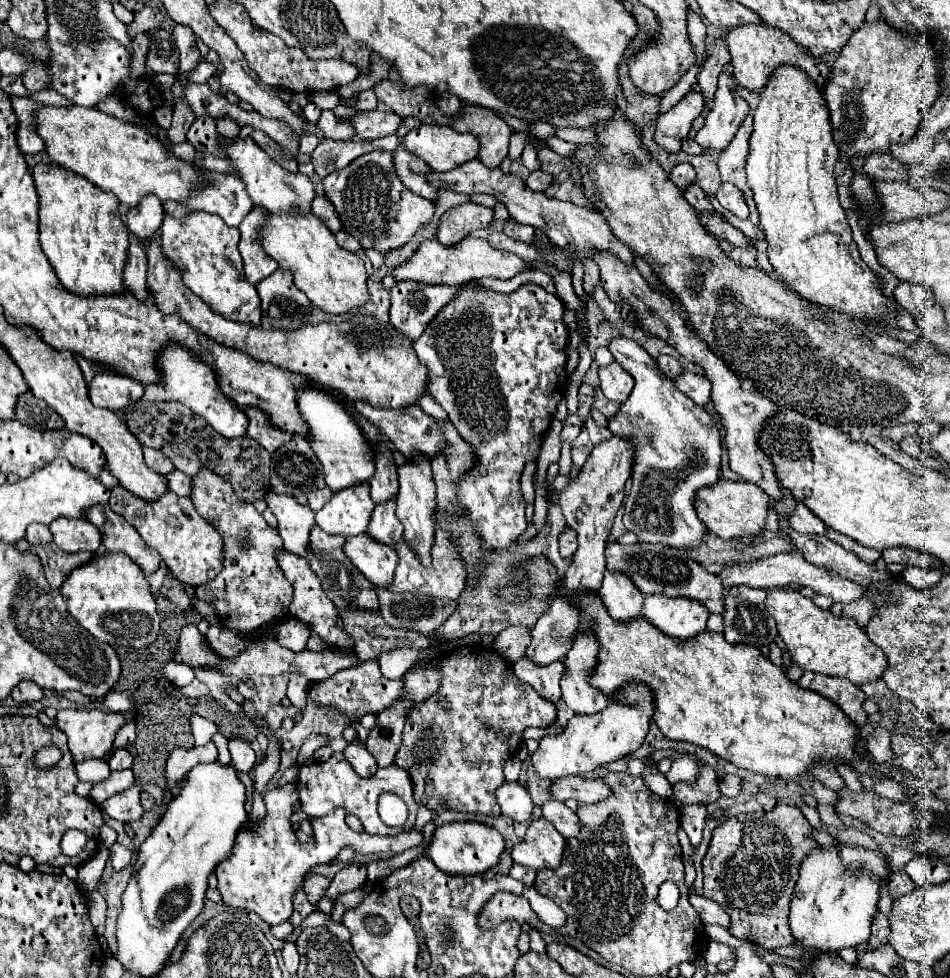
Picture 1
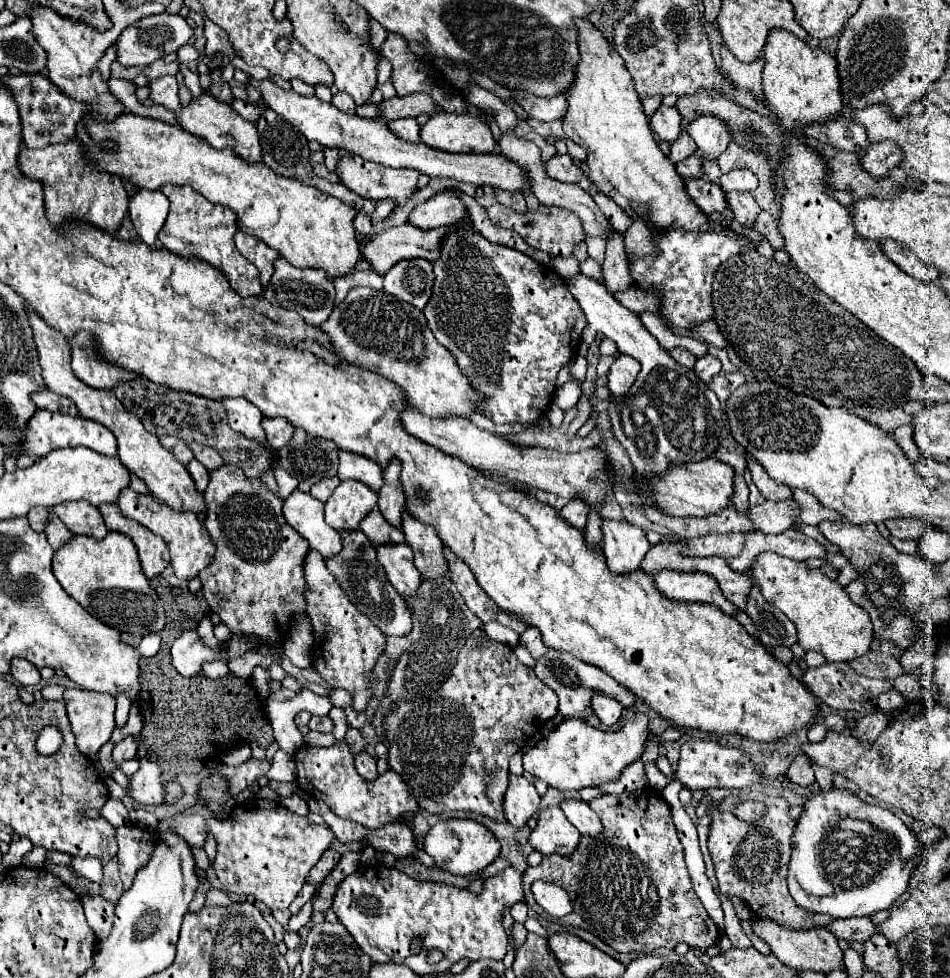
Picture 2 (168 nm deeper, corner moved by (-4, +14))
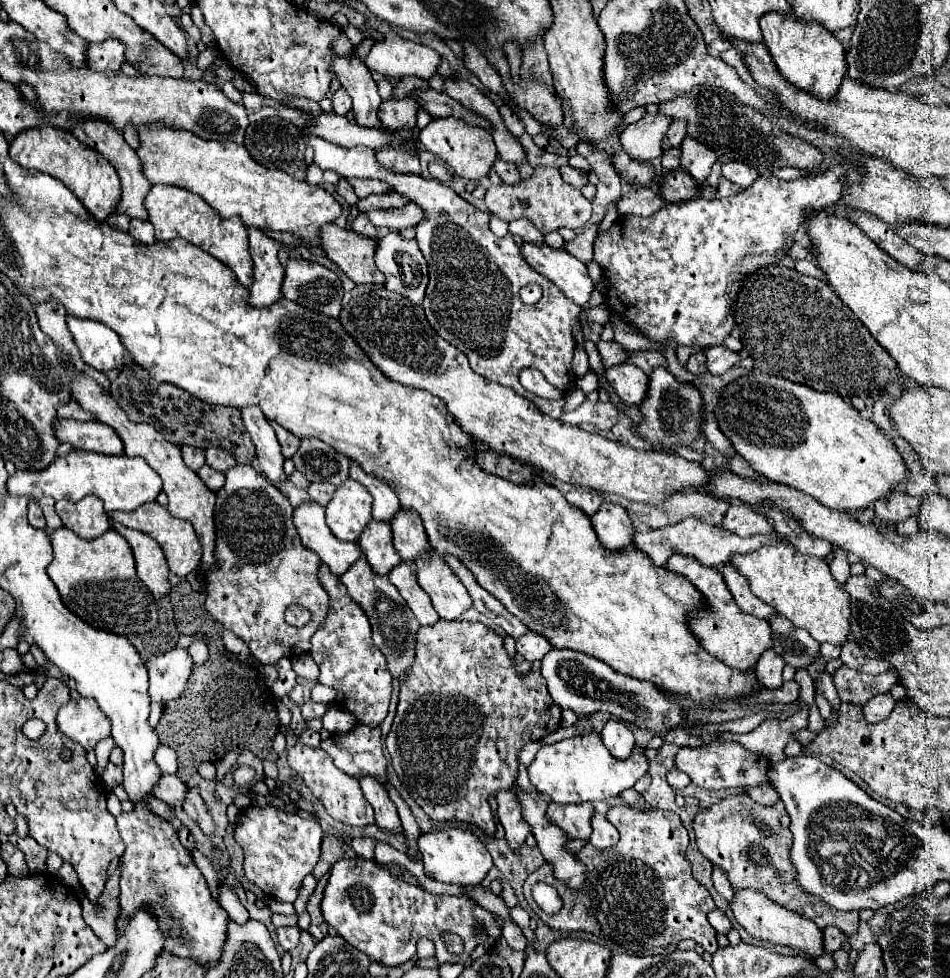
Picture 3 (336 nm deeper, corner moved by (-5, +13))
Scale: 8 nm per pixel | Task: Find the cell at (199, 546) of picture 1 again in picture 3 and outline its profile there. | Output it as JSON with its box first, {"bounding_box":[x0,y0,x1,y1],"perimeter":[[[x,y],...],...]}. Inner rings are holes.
{"bounding_box":[109,503,201,577],"perimeter":[[[145,503],[143,507],[139,507],[137,511],[131,511],[131,513],[123,513],[123,511],[113,511],[109,513],[109,519],[115,521],[115,523],[121,523],[129,529],[135,529],[135,531],[141,531],[141,533],[147,533],[149,537],[153,537],[163,553],[165,553],[165,559],[167,559],[167,565],[171,569],[171,573],[179,575],[179,577],[185,577],[187,573],[191,573],[193,569],[199,567],[199,561],[201,561],[201,543],[193,531],[193,527],[187,523],[187,521],[181,521],[181,519],[175,519],[165,507],[161,507],[159,503]]]}

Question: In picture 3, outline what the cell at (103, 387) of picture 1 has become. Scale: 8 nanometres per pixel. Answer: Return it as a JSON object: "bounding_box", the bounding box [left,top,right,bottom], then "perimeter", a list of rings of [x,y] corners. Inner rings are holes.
{"bounding_box":[67,315,125,373],"perimeter":[[[67,315],[67,327],[73,335],[73,341],[79,347],[81,359],[93,369],[107,373],[111,369],[123,369],[125,347],[119,335],[99,321],[79,319]]]}

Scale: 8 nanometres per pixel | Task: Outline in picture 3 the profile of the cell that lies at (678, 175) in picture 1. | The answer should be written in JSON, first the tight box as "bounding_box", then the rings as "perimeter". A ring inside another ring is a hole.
{"bounding_box":[663,119,685,149],"perimeter":[[[673,119],[673,121],[669,123],[669,131],[667,131],[667,135],[665,135],[663,149],[679,147],[683,139],[685,139],[685,121],[681,121],[681,119]]]}

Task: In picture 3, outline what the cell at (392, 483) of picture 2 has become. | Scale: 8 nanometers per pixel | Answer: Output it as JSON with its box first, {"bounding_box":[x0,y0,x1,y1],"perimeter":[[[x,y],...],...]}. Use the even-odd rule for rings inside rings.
{"bounding_box":[391,509,431,561],"perimeter":[[[401,509],[391,521],[391,531],[395,549],[403,561],[417,561],[419,557],[431,553],[431,545],[417,513]]]}

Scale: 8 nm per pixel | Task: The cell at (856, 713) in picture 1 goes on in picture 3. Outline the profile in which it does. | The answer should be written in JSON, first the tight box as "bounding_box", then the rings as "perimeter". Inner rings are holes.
{"bounding_box":[833,665,899,705],"perimeter":[[[843,665],[833,675],[833,683],[837,685],[841,701],[853,705],[865,705],[871,697],[879,693],[889,693],[893,685],[899,683],[899,675],[893,669],[885,671],[883,675],[869,675]]]}

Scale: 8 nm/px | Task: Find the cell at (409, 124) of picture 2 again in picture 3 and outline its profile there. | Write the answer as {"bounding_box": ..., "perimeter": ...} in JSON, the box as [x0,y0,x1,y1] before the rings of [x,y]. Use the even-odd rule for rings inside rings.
{"bounding_box":[379,97,417,131],"perimeter":[[[389,97],[379,105],[379,119],[383,125],[391,131],[397,131],[401,127],[413,127],[417,121],[417,103],[413,97],[403,97],[403,99],[393,99]]]}

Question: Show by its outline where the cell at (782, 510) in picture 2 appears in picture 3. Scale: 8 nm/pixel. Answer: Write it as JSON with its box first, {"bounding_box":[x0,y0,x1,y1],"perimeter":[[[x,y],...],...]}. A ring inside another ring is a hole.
{"bounding_box":[723,501,773,537],"perimeter":[[[733,501],[729,511],[725,513],[723,525],[725,531],[735,533],[739,537],[753,537],[753,535],[771,535],[773,533],[773,525],[769,523],[769,519],[757,511],[747,507],[741,501]]]}

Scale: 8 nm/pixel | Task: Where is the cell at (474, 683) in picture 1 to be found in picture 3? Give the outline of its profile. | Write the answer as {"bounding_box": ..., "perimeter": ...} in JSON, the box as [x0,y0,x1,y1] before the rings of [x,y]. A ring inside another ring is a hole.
{"bounding_box":[385,619,561,835],"perimeter":[[[439,619],[431,627],[421,627],[416,636],[416,654],[413,665],[407,671],[407,679],[400,684],[399,703],[397,706],[397,715],[391,725],[389,735],[385,739],[387,751],[391,755],[391,765],[403,785],[403,789],[411,795],[411,799],[433,819],[433,821],[465,821],[473,823],[479,827],[485,835],[495,835],[497,825],[493,819],[493,811],[487,805],[487,797],[501,791],[501,789],[511,789],[515,779],[517,779],[517,751],[529,741],[541,741],[545,735],[557,731],[561,727],[561,707],[553,705],[551,695],[547,693],[547,683],[541,673],[531,671],[527,677],[517,677],[511,665],[511,659],[503,647],[503,637],[499,637],[493,629],[485,627],[483,623],[471,623],[471,621],[443,621]]]}

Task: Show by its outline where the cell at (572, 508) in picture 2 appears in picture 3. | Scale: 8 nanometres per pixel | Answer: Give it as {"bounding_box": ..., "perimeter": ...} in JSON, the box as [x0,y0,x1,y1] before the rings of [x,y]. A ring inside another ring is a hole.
{"bounding_box":[565,487,603,517],"perimeter":[[[573,487],[565,497],[567,497],[567,501],[569,501],[571,505],[583,509],[589,517],[599,509],[599,505],[601,505],[601,501],[603,501],[603,499],[597,497],[593,491],[585,491],[585,489],[577,489],[577,487]]]}

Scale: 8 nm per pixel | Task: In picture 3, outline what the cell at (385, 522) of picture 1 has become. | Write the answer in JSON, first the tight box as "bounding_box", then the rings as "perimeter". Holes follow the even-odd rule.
{"bounding_box":[357,521,401,575],"perimeter":[[[371,521],[365,531],[361,533],[361,539],[357,541],[361,545],[361,551],[369,563],[369,567],[377,575],[387,575],[393,567],[401,563],[395,547],[393,547],[393,535],[389,523]]]}

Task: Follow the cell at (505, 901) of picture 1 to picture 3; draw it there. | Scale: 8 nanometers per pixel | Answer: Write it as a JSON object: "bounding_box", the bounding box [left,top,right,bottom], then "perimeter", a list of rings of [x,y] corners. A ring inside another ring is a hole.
{"bounding_box":[523,807,717,955],"perimeter":[[[613,807],[607,815],[621,833],[621,839],[611,849],[597,849],[589,843],[577,853],[587,865],[587,881],[583,891],[563,887],[553,879],[553,867],[545,863],[533,871],[525,885],[523,895],[529,907],[557,931],[585,931],[597,937],[605,937],[625,951],[645,955],[655,947],[677,945],[683,939],[693,939],[705,949],[705,953],[717,951],[715,929],[707,921],[707,913],[715,909],[709,891],[699,885],[693,875],[685,851],[689,845],[687,829],[681,819],[671,811],[637,811],[631,807]],[[545,881],[557,889],[563,907],[555,915],[547,915],[531,897],[531,885]]]}

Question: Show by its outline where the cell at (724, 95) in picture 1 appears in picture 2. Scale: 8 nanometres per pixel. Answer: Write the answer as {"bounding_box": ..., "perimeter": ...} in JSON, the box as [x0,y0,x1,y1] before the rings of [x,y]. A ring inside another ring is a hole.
{"bounding_box":[688,116,730,158],"perimeter":[[[700,116],[690,122],[688,134],[694,138],[696,146],[706,158],[718,158],[730,144],[728,128],[724,126],[724,122],[720,122],[720,118],[712,116]]]}

